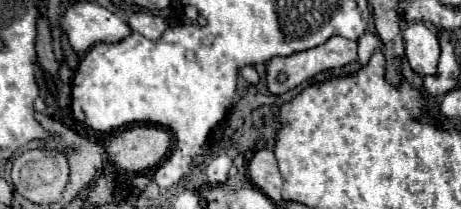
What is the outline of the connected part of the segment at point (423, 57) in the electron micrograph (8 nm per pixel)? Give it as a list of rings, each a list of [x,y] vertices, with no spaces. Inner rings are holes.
[[[423,23],[407,25],[403,31],[405,37],[405,55],[409,65],[421,77],[435,73],[439,63],[439,41],[433,31],[429,31]]]

